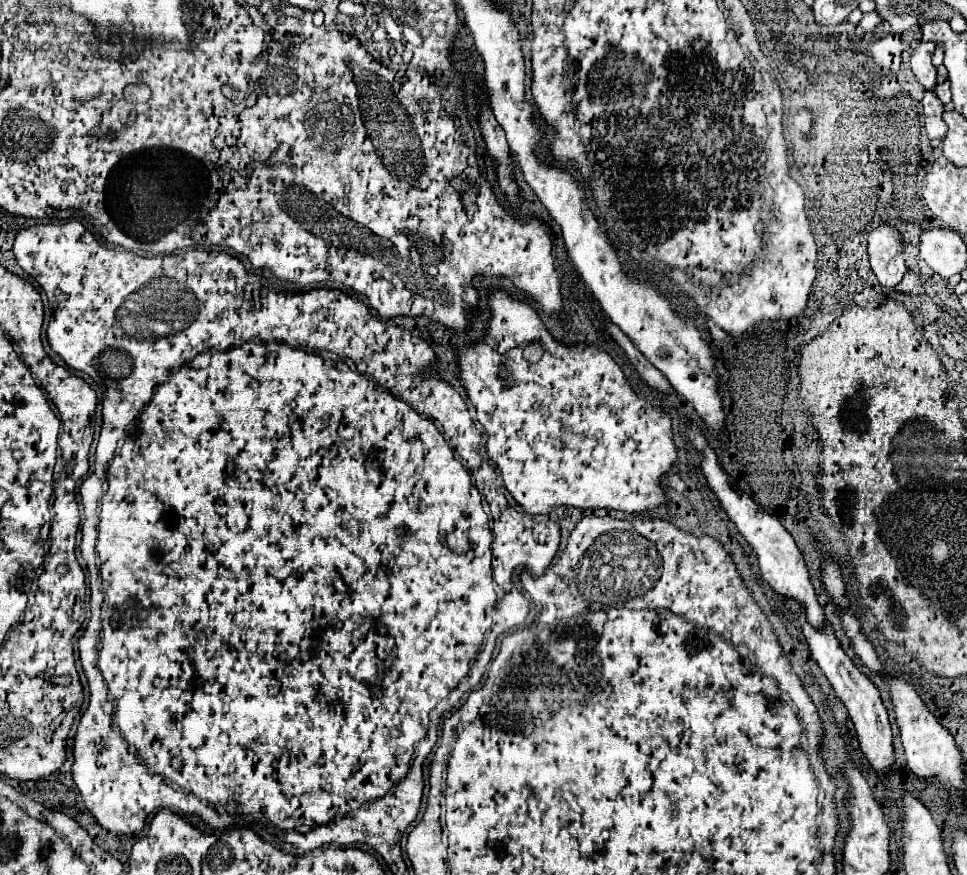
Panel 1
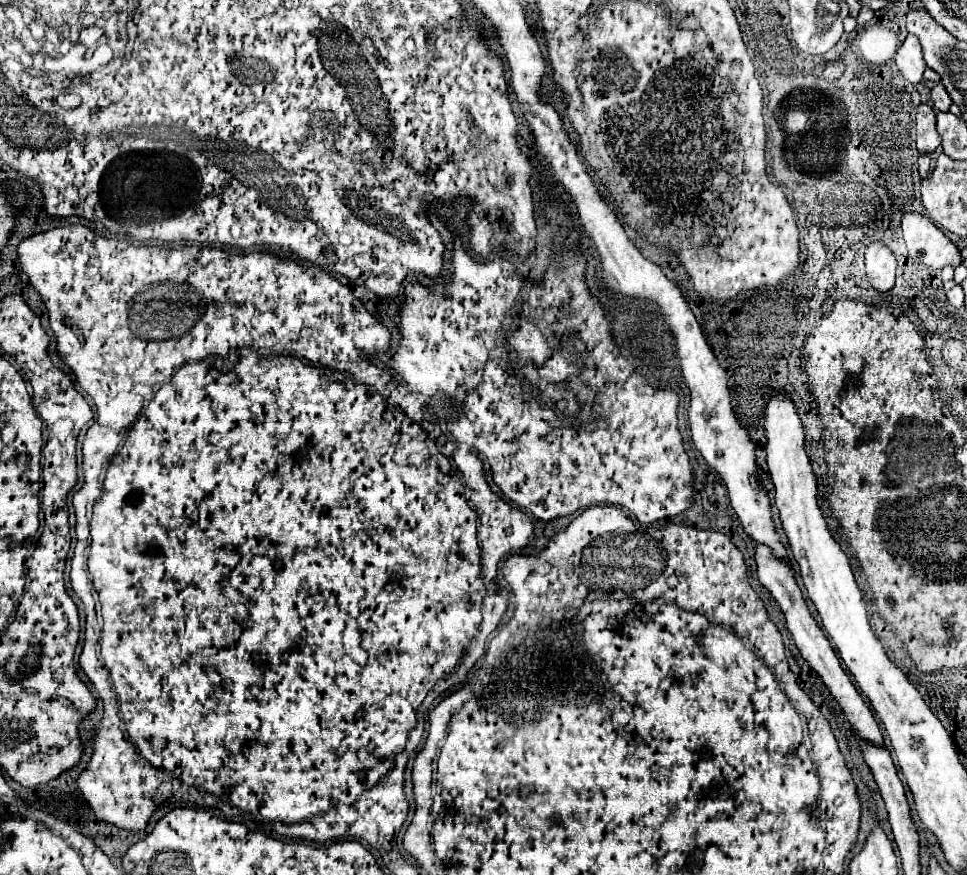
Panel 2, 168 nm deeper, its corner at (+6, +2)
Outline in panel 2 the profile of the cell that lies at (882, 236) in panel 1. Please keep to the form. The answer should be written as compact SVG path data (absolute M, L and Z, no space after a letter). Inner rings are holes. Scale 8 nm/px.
M871 241L865 251L865 269L869 283L879 291L889 291L895 285L897 259L881 241Z

